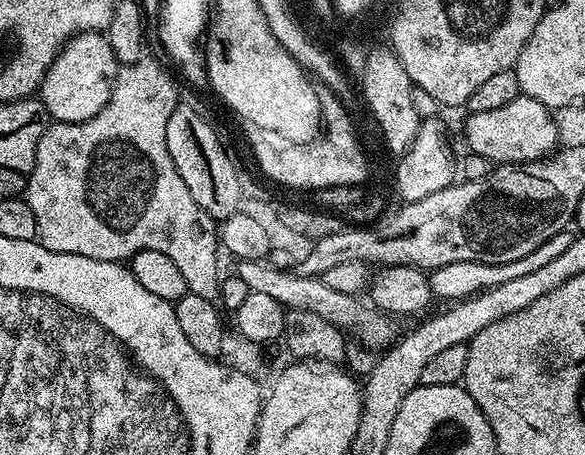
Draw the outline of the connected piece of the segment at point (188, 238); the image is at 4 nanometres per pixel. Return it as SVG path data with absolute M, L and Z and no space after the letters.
M149 57L119 66L110 100L88 121L51 122L40 137L36 165L26 180L26 204L36 217L37 242L56 253L92 257L96 261L128 261L144 249L164 253L180 269L187 292L218 303L218 251L220 231L216 221L196 205L184 177L176 173L168 153L168 117L178 108L180 96L170 75Z

